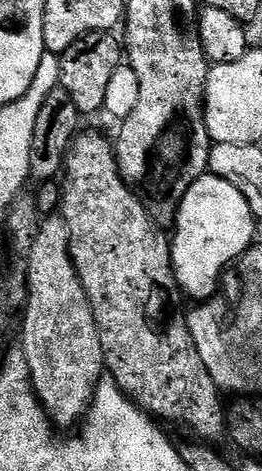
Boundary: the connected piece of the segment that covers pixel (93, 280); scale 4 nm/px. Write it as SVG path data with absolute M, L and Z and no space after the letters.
M82 131L73 140L73 146L65 158L63 172L63 191L61 193L61 206L59 214L67 222L69 231L69 253L73 259L75 270L83 282L83 290L87 290L87 298L91 302L91 310L95 314L95 326L99 330L99 342L103 342L103 354L105 355L105 366L108 375L123 390L123 394L128 400L133 401L142 412L158 421L166 420L169 424L178 424L181 428L186 428L190 432L192 439L197 442L213 442L220 436L226 435L226 411L227 404L221 401L223 393L217 387L215 378L207 370L203 358L199 358L199 349L195 346L195 338L191 338L191 330L186 313L181 313L181 300L183 293L177 283L177 275L173 269L173 245L166 229L151 218L149 209L144 202L125 185L125 179L121 176L121 171L117 165L117 153L112 139L109 140L101 132Z

